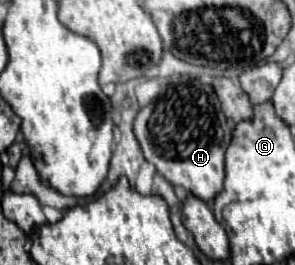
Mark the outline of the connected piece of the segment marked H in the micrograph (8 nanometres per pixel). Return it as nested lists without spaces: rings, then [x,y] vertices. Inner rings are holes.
[[[189,78],[163,82],[157,98],[139,110],[133,130],[145,160],[155,164],[157,172],[173,186],[185,188],[203,202],[213,202],[223,190],[225,152],[231,144],[233,130],[211,86]]]

